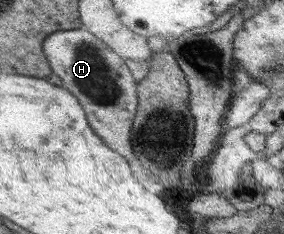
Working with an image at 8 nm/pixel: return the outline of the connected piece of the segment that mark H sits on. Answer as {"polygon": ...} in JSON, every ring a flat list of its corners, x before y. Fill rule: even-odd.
{"polygon":[[64,30,50,35,45,40,45,53,53,72,66,84,64,88,72,90,80,98,80,105,87,111,87,119,108,146,130,163,136,162,132,148,132,132,135,117,139,109,138,82,122,58,107,42,101,40,90,30]]}

